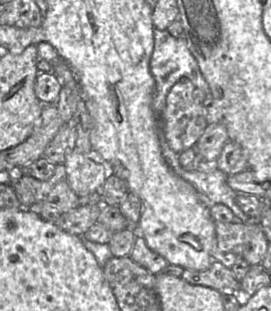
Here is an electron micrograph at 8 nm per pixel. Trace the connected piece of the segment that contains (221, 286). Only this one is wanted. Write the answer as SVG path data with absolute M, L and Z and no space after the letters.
M214 261L208 269L203 271L184 269L181 278L193 285L216 289L221 294L234 293L241 289L232 270L217 261Z

